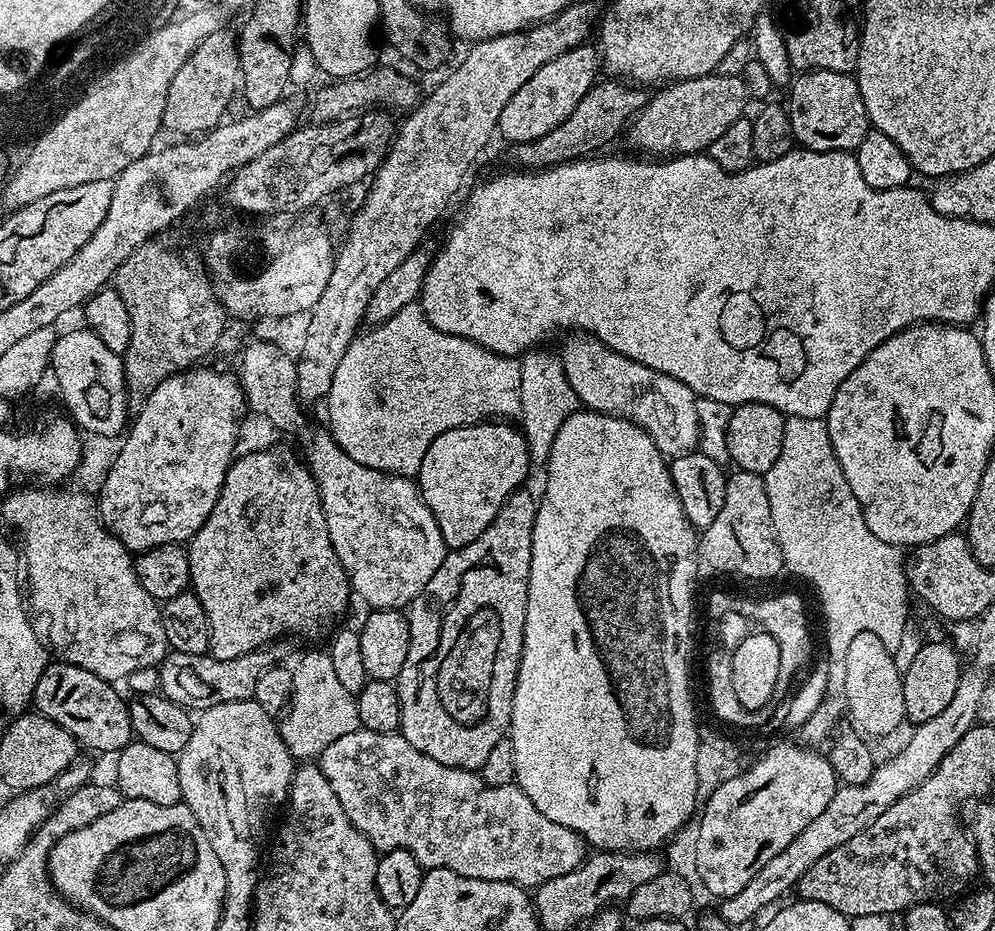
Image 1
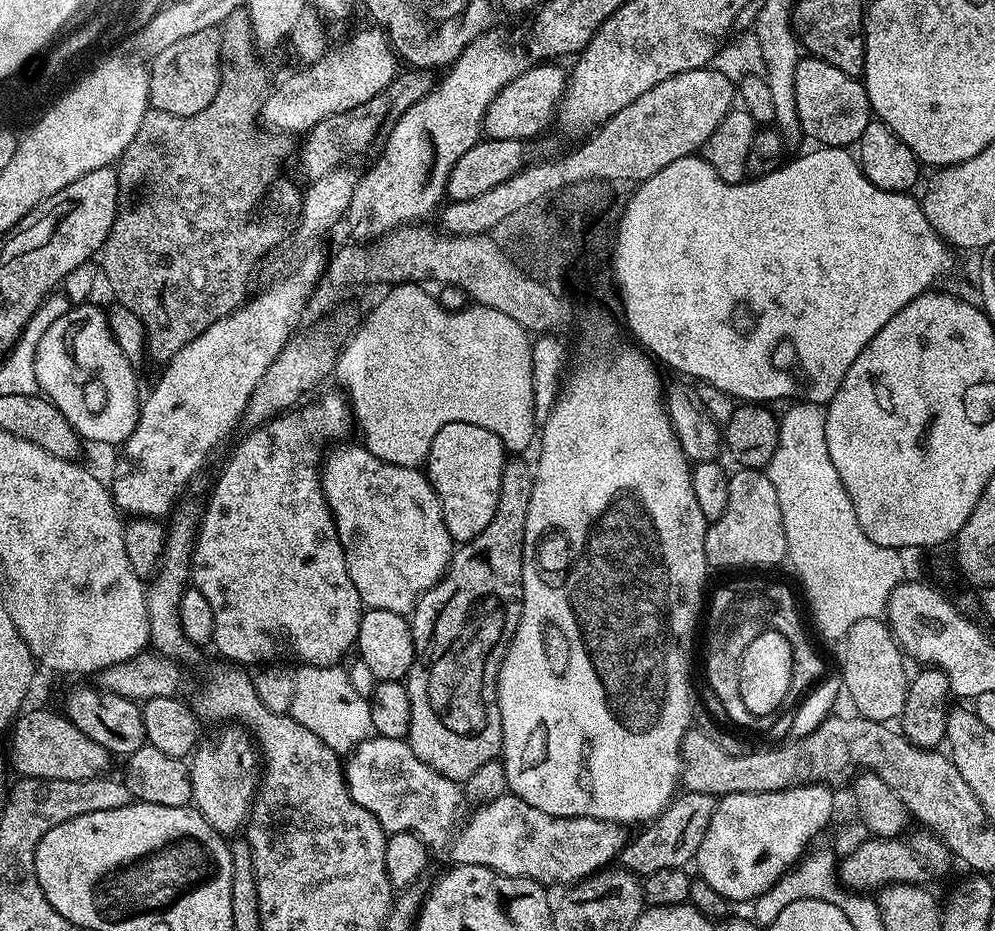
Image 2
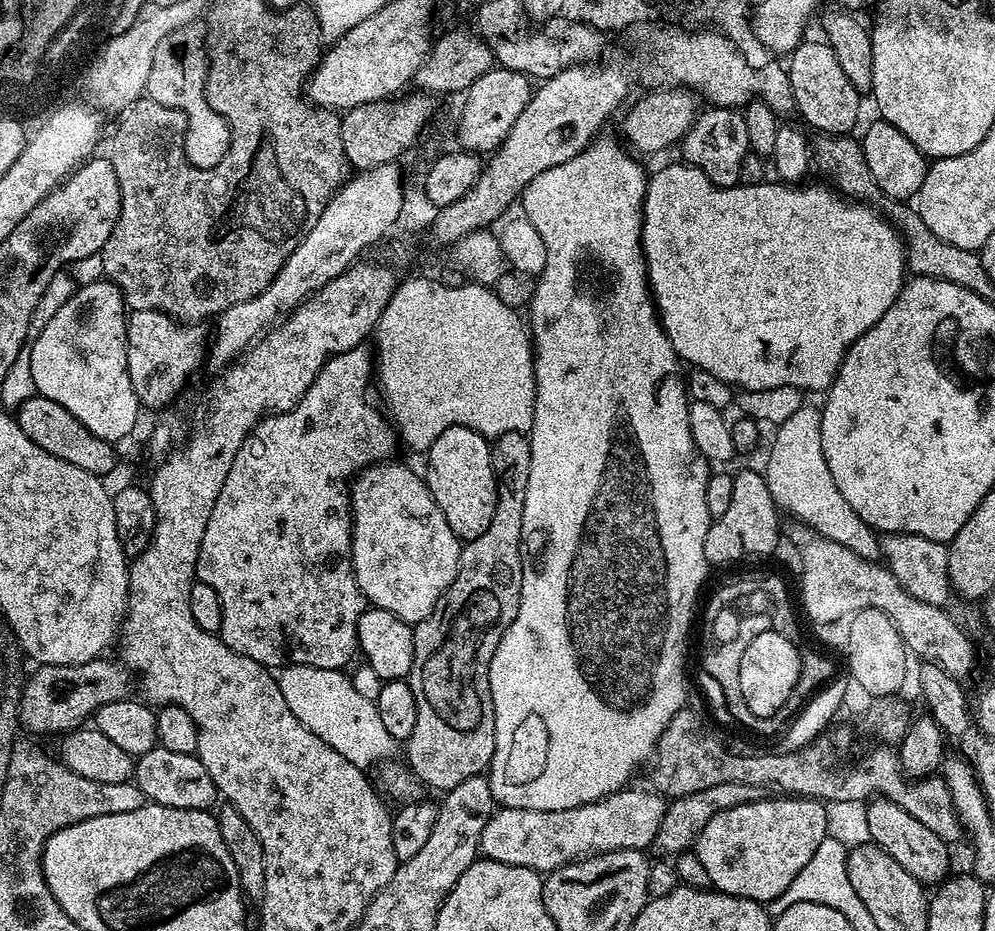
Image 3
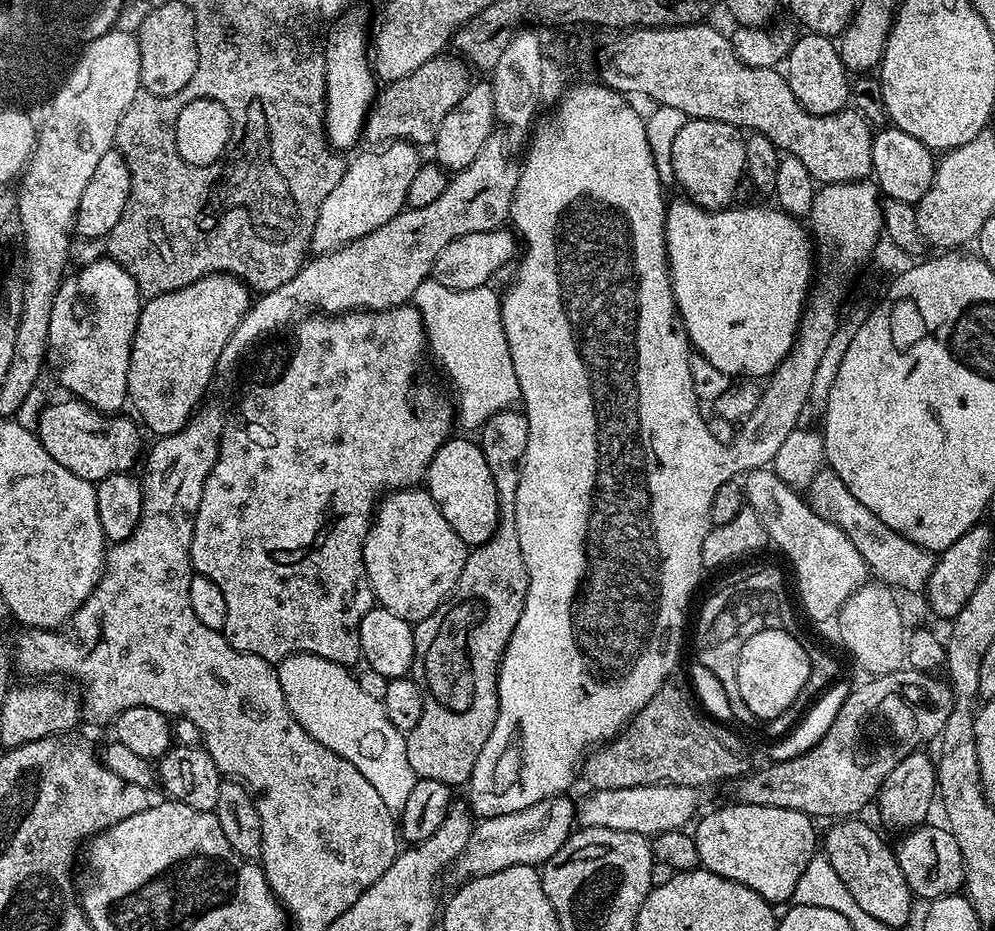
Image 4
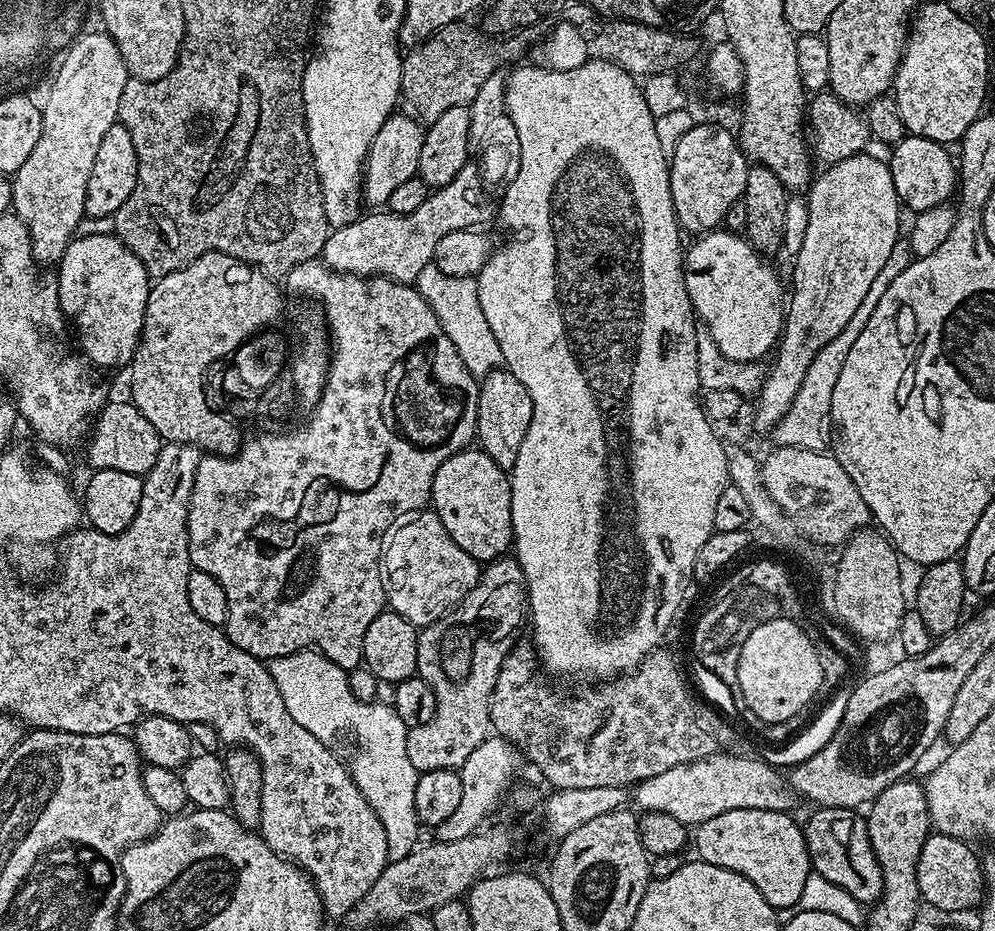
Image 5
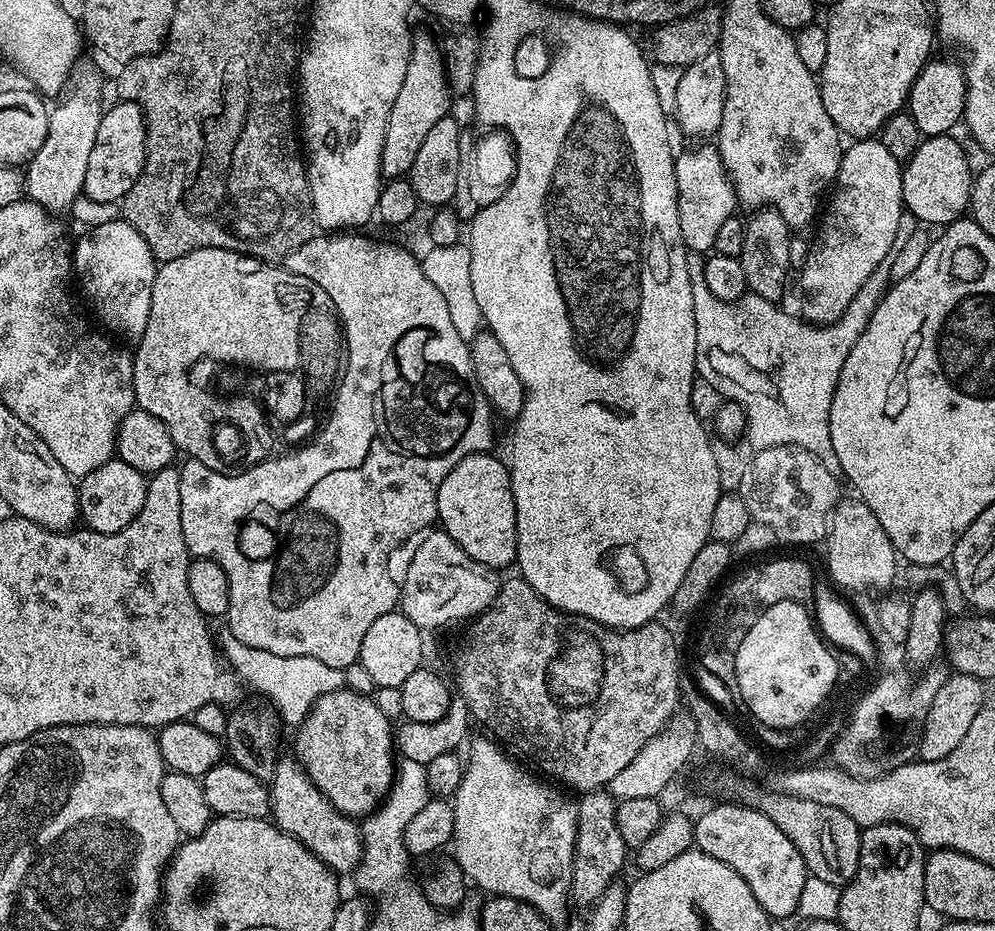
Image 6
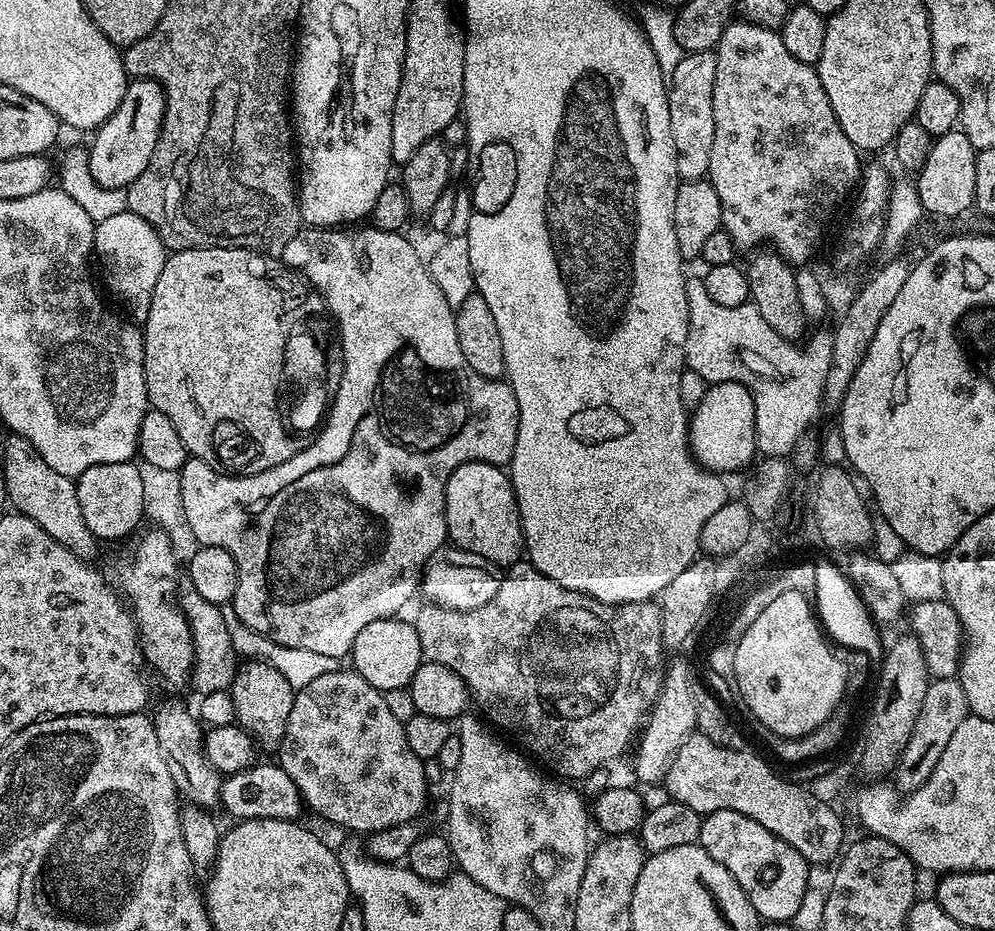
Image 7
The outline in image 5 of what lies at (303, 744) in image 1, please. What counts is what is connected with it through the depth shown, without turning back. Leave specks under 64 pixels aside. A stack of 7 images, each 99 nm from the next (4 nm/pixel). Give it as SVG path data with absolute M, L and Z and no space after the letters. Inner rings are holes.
M315 650L295 652L289 656L269 660L267 665L268 672L278 686L278 694L282 694L282 702L286 702L286 710L290 710L290 718L294 718L298 726L310 730L310 734L314 734L314 738L318 738L323 744L331 745L332 740L338 739L339 736L345 736L352 743L352 764L350 760L352 781L356 783L366 802L370 802L370 806L378 814L382 830L386 830L389 861L402 858L413 847L412 839L416 836L416 828L418 829L414 792L420 777L420 773L410 763L410 758L406 754L408 728L402 722L402 718L398 718L391 704L377 702L367 704L366 701L359 700L351 682L348 681L349 673L346 669L330 662L330 658L326 658L321 652Z

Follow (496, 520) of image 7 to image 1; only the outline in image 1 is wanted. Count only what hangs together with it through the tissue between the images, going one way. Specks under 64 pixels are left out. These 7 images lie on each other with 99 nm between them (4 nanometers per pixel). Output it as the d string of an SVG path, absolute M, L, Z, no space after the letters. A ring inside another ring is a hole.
M481 422L451 428L430 442L430 450L422 458L418 473L420 496L434 514L449 549L474 542L494 522L508 495L525 483L530 467L528 444L521 429L508 424Z

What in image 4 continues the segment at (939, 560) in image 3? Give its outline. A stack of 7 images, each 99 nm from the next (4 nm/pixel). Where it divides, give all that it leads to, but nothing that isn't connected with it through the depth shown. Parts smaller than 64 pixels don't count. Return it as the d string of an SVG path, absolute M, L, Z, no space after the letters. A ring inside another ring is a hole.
M821 469L809 484L806 496L813 511L847 534L850 542L863 556L869 571L881 583L894 588L900 586L910 592L923 591L927 587L929 576L933 572L935 555L886 526L876 514L862 506L858 498L854 498L854 494L846 489L846 484L831 469Z

